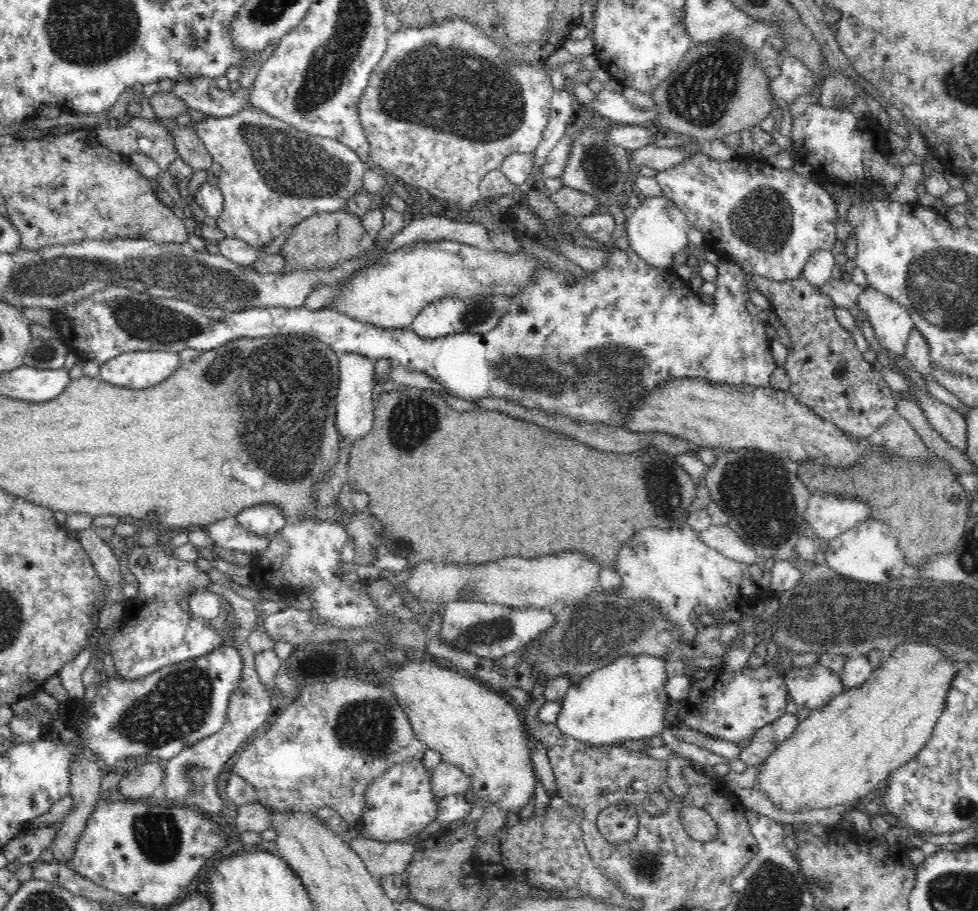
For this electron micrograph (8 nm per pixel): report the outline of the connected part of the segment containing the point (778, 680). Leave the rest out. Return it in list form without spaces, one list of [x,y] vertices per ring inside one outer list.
[[[762,665],[757,670],[744,668],[733,675],[722,675],[723,666],[710,670],[707,677],[693,680],[688,699],[680,701],[679,721],[693,730],[728,742],[750,740],[762,726],[768,726],[786,713],[787,684],[782,674]]]

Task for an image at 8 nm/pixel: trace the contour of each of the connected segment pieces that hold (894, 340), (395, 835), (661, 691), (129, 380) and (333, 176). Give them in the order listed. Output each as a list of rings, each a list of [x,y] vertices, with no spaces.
[[[870,286],[858,295],[856,303],[873,326],[881,348],[893,358],[905,359],[908,337],[915,327],[909,310]]]
[[[422,760],[395,764],[368,786],[364,814],[358,820],[354,833],[382,842],[413,841],[414,832],[420,832],[435,820],[439,802],[431,791],[431,772],[426,771]]]
[[[646,653],[627,655],[570,685],[556,723],[562,735],[596,748],[660,736],[667,730],[664,712],[670,700],[664,688],[668,680],[666,663],[667,658]]]
[[[168,350],[123,352],[100,365],[98,378],[113,386],[144,390],[165,382],[181,361],[177,352]]]
[[[244,106],[238,114],[224,118],[197,116],[192,129],[212,155],[213,162],[222,167],[218,187],[224,195],[224,202],[222,212],[216,218],[216,228],[222,230],[225,237],[244,240],[263,252],[270,251],[272,240],[289,232],[305,218],[343,210],[346,202],[363,186],[367,168],[348,146],[335,139],[300,132],[255,106]]]

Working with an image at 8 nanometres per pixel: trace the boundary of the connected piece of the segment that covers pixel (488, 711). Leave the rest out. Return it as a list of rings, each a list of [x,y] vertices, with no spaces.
[[[426,658],[422,662],[407,662],[401,666],[403,667],[397,667],[395,671],[391,669],[391,678],[386,686],[388,686],[392,693],[394,693],[396,701],[400,703],[400,707],[406,711],[406,715],[411,723],[413,732],[420,739],[420,742],[423,742],[428,748],[432,748],[432,750],[440,752],[442,761],[449,762],[450,764],[457,766],[459,770],[466,774],[466,776],[472,776],[472,788],[470,788],[469,794],[474,802],[497,804],[500,808],[502,808],[502,810],[512,812],[512,814],[518,814],[520,809],[524,808],[527,804],[530,804],[530,802],[535,798],[536,772],[534,772],[534,765],[532,765],[531,747],[529,746],[530,738],[528,734],[526,734],[526,730],[524,730],[525,726],[522,726],[522,722],[520,722],[520,718],[518,713],[516,713],[516,709],[512,701],[506,698],[503,693],[498,693],[496,690],[492,692],[490,687],[485,684],[482,686],[482,682],[478,682],[478,680],[474,679],[472,676],[466,677],[451,669],[440,667],[438,664],[433,662],[433,659],[430,658]]]

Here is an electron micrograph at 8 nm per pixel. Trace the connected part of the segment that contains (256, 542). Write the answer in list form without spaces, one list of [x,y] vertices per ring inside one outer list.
[[[236,517],[221,518],[219,521],[211,522],[204,526],[205,532],[210,536],[218,548],[240,550],[249,554],[255,554],[267,549],[268,543],[274,534],[256,536],[244,530],[237,522]]]

